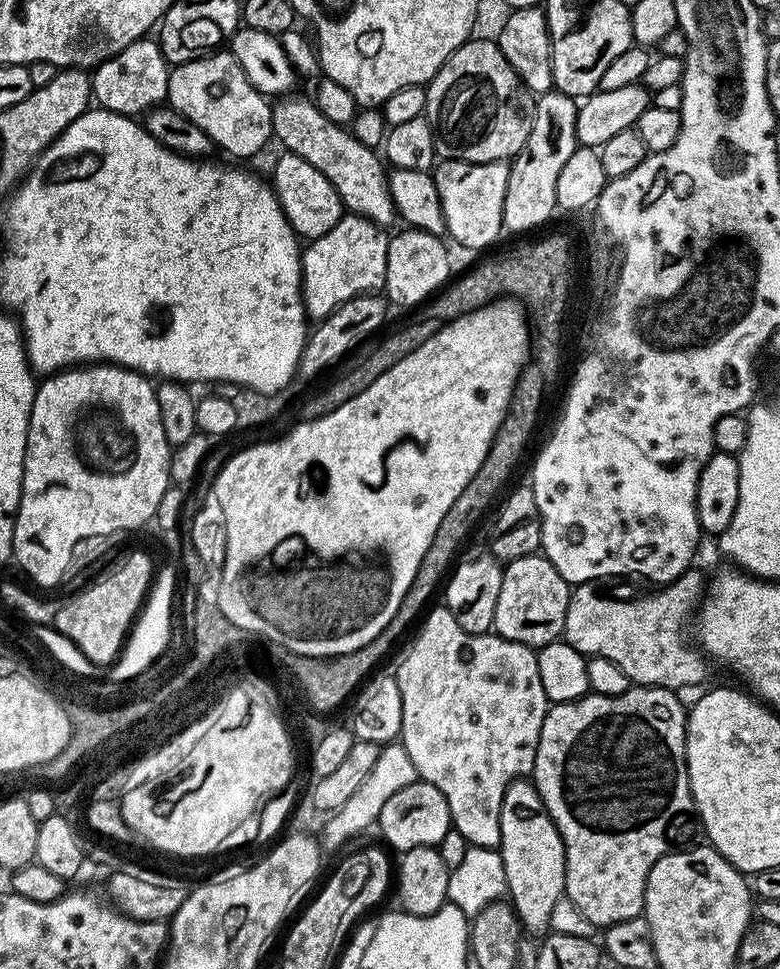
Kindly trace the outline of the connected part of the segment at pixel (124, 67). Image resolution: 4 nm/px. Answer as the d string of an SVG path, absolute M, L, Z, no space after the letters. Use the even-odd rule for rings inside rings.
M155 39L135 40L130 42L130 46L126 46L126 50L96 65L91 73L92 99L103 111L116 112L129 118L139 117L167 101L169 71L168 59L162 54L160 45Z

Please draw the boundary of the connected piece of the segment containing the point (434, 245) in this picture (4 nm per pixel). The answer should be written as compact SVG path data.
M419 228L403 231L389 239L383 291L391 303L393 300L404 308L412 308L415 304L423 305L449 283L452 264L448 261L448 248L441 237L421 232Z

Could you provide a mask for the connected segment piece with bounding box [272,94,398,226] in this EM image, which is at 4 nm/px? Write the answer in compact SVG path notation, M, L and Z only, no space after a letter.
M296 95L272 104L272 134L277 141L280 139L279 147L298 154L298 158L306 158L314 170L322 170L322 174L330 178L330 186L338 190L340 200L349 213L364 216L381 226L397 223L398 213L388 189L385 161L377 153L376 157L368 149L371 147L345 125L328 121L311 99L303 100Z

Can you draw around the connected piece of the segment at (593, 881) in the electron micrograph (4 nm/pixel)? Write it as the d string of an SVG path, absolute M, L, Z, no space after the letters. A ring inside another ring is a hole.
M629 686L625 692L618 694L617 696L598 696L595 694L589 694L580 700L571 700L565 704L552 704L548 709L546 718L542 722L542 730L540 731L540 737L538 738L538 750L536 751L536 761L532 767L530 773L530 779L535 784L538 794L542 798L545 810L550 814L550 818L554 822L554 826L558 830L558 834L562 838L564 843L564 853L566 854L566 882L564 883L564 895L566 899L572 903L578 910L578 914L582 914L582 918L586 918L586 922L590 922L593 929L603 930L610 927L611 924L617 924L618 922L626 922L630 918L641 915L644 911L644 883L648 881L648 875L650 870L658 861L667 856L669 852L673 850L683 850L699 845L702 837L704 836L704 824L700 821L700 815L696 809L696 803L692 797L692 787L688 781L688 759L686 758L686 730L688 729L688 721L686 719L685 705L680 705L680 700L675 691L671 688L645 688L643 686Z

